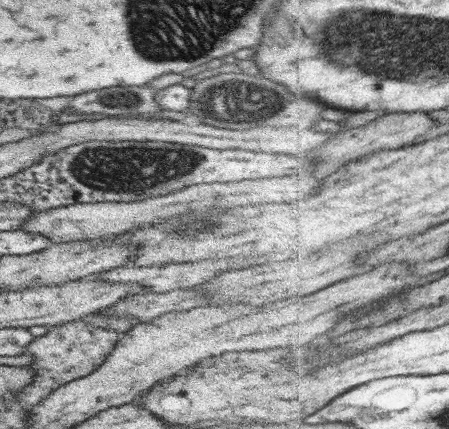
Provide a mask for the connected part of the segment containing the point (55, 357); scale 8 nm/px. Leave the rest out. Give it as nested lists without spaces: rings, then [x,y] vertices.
[[[82,319],[48,327],[44,335],[33,337],[22,352],[32,356],[28,368],[34,368],[34,378],[32,384],[28,384],[16,394],[18,402],[28,406],[39,404],[40,400],[54,389],[90,374],[106,360],[118,339],[116,331],[94,328],[92,324],[85,324]]]

